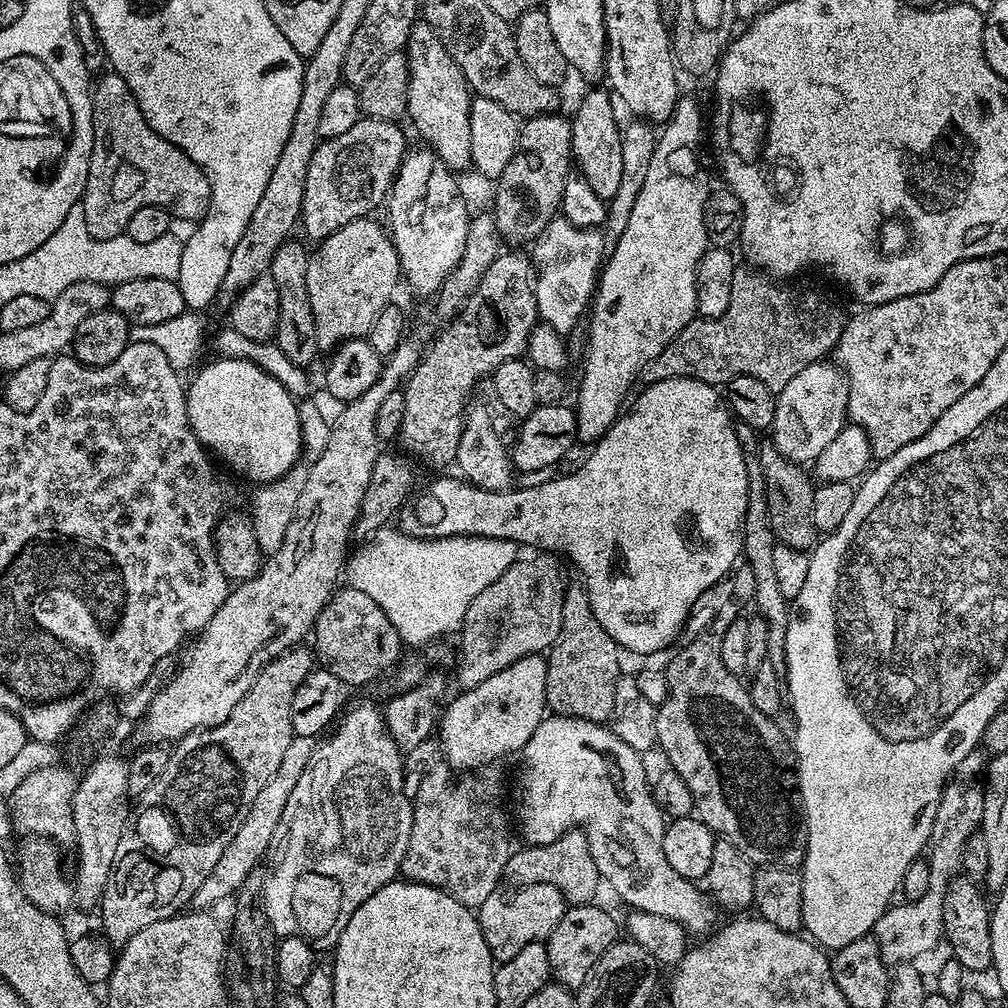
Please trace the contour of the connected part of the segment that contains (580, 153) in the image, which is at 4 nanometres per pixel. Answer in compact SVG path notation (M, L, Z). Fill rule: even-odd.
M592 86L588 93L580 100L576 113L571 113L572 121L572 159L579 175L590 182L594 194L604 201L614 198L622 178L622 131L621 121L616 121L616 108L612 105L613 97L603 87ZM607 94L610 96L608 97ZM612 99L612 100L611 100Z

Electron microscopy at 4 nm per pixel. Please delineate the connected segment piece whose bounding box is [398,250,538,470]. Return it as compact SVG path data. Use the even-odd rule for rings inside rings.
M504 250L490 262L478 286L449 323L453 324L429 348L427 345L423 349L418 366L403 385L406 414L402 418L399 443L404 443L405 453L421 456L430 467L440 468L436 470L447 469L444 467L455 461L464 414L476 383L483 376L491 377L502 362L521 359L528 351L530 330L538 323L538 317L530 260L520 252L523 251ZM496 323L500 323L500 333L492 340L492 324Z

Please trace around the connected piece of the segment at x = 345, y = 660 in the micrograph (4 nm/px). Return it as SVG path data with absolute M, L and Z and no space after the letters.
M340 586L333 592L318 614L315 636L314 652L319 663L346 686L352 687L353 684L360 688L363 684L372 684L383 672L391 673L402 660L400 635L394 630L390 618L382 614L382 606L362 594L362 590L354 590L351 586Z

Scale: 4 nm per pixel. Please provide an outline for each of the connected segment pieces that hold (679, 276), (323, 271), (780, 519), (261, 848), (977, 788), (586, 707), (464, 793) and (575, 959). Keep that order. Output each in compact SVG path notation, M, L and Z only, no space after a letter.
M681 98L676 101L676 108L672 111L670 119L659 129L658 139L654 146L654 158L650 158L650 170L646 173L646 182L643 183L642 190L638 190L638 199L634 202L634 210L630 214L630 222L626 222L626 230L622 230L622 238L618 238L618 242L611 245L610 255L600 270L598 283L596 285L596 294L590 305L590 318L592 314L592 321L588 324L588 336L586 332L588 357L584 360L584 373L580 376L580 389L576 392L576 404L574 403L574 411L576 413L576 439L581 445L584 443L585 446L591 446L607 434L610 430L610 426L616 421L616 417L621 415L622 409L625 407L624 395L631 390L632 383L635 385L637 381L639 381L642 369L644 369L651 360L658 358L658 354L662 354L662 350L666 350L666 346L670 346L670 342L673 338L697 315L696 267L702 258L702 254L710 247L708 231L704 225L704 203L708 201L710 184L704 181L704 176L700 173L700 160L696 157L696 151L698 151L699 148L700 108L694 101Z
M376 218L350 222L319 241L315 248L306 266L306 294L310 294L314 310L318 346L321 350L332 350L343 341L367 337L378 314L393 303L392 295L396 283L401 283L402 273L391 235Z
M764 446L760 449L760 465L764 471L764 481L766 482L766 502L770 510L770 526L777 541L786 546L794 546L794 550L808 552L816 547L818 543L818 533L814 526L814 480L808 476L801 465L795 464L790 458L786 458L774 447Z
M293 735L290 747L282 757L274 778L270 778L270 782L266 782L266 786L262 786L262 791L255 796L254 803L246 813L242 826L238 826L238 834L234 834L234 838L230 838L230 846L226 846L226 850L222 850L222 858L218 858L218 866L214 866L214 870L210 870L210 878L206 878L206 882L202 882L202 886L198 886L194 897L197 909L211 909L213 907L211 904L226 899L228 895L229 899L233 894L239 892L242 882L246 882L246 874L250 874L250 870L258 867L263 856L265 859L269 855L274 830L278 830L278 821L282 819L282 810L290 799L290 790L294 790L294 782L298 782L298 778L302 778L302 770L306 770L306 762L310 762L316 746L317 741L311 736Z
M977 750L962 758L962 762L945 784L934 818L930 851L926 856L930 870L930 886L926 886L926 890L922 895L915 897L914 902L893 903L876 923L874 935L884 964L889 966L912 964L915 956L920 952L920 932L933 932L937 938L943 937L942 902L946 898L948 884L951 880L955 880L961 871L962 850L969 837L977 833L980 819L984 817L985 781L982 777L985 772L985 753Z
M569 583L564 589L560 637L548 649L548 673L544 687L544 703L549 713L573 716L583 720L608 722L614 710L614 690L622 675L619 644L606 634L602 622L594 618L583 583Z
M447 759L432 760L424 768L424 777L420 780L420 785L416 788L416 796L414 792L414 803L412 805L412 829L410 830L410 842L406 846L406 854L402 858L402 866L400 871L403 879L413 884L425 884L431 888L442 890L446 894L450 894L458 902L465 904L467 908L478 910L482 906L482 902L486 902L486 898L490 898L492 892L497 891L498 885L501 883L504 867L506 862L512 856L514 851L514 843L508 837L508 824L510 828L510 816L506 811L506 784L504 788L504 772L500 766L496 764L486 764L482 768L465 771L463 774L457 775L453 769L449 768Z
M593 902L569 907L562 914L562 922L554 926L554 930L547 938L551 979L569 990L578 990L582 982L586 982L598 958L602 958L602 954L606 954L608 947L618 939L615 918L598 905L599 903Z

